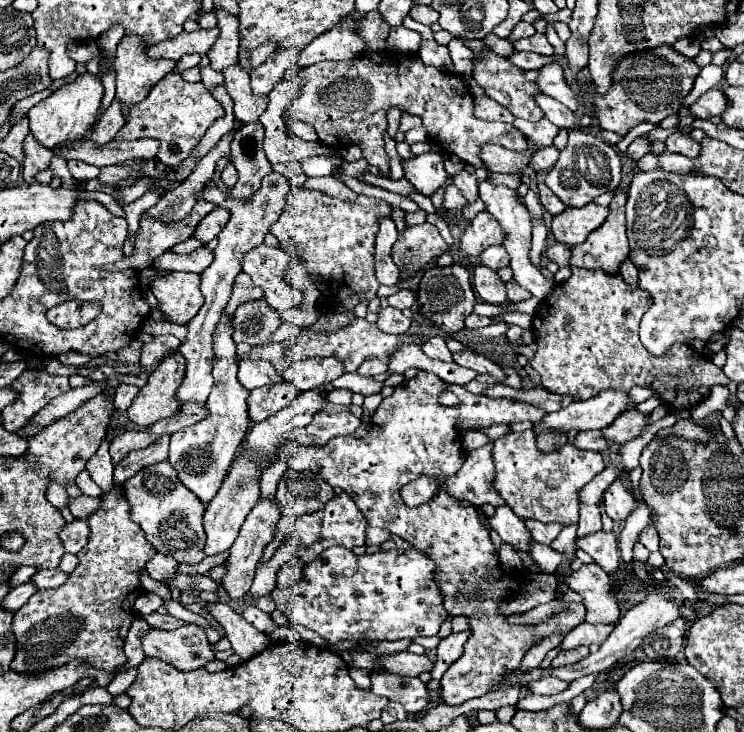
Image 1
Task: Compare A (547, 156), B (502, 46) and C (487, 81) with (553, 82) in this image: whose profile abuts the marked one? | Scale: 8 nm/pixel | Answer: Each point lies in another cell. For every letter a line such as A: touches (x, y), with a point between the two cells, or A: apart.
A: apart
B: apart
C: touches (538, 87)

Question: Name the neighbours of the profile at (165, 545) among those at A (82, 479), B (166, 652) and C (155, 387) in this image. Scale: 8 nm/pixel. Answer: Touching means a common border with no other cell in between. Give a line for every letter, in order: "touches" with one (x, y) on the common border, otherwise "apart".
A: apart
B: apart
C: apart

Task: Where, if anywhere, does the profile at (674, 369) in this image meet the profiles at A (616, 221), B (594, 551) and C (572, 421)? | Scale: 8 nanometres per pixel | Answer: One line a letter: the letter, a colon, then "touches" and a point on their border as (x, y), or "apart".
A: touches (596, 268)
B: apart
C: touches (601, 391)

